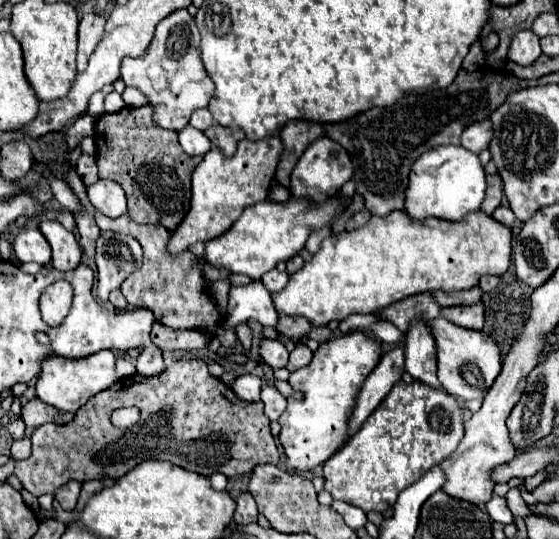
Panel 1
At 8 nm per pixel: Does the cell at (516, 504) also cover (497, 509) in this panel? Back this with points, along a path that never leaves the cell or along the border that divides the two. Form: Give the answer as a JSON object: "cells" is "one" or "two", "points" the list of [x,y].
{"cells":"two","points":[[505,497],[508,508],[510,509],[511,513],[513,513],[513,517],[515,518],[515,520]]}

